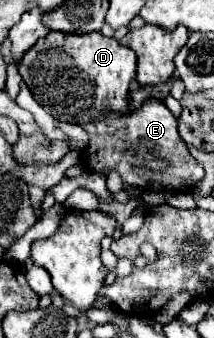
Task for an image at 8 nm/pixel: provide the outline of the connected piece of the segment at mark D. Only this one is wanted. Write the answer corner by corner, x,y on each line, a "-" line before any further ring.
49,31
45,39
39,39
31,49
25,51
19,61
19,73
33,93
35,101
55,119
69,123
87,123
97,115
97,111
129,111
129,83
135,79
135,65
137,55
129,47
121,45
115,37
103,37
99,31
83,35

